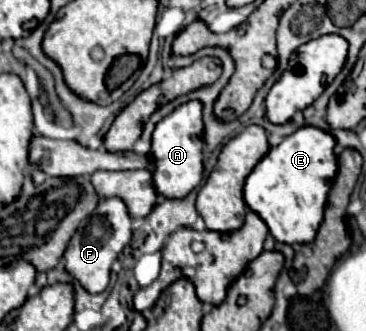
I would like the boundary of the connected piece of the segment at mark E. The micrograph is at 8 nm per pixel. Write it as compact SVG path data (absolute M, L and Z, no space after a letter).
M302 126L286 136L280 146L260 160L260 164L246 178L244 200L266 222L270 234L286 244L304 244L316 238L318 226L324 218L330 184L338 172L334 154L336 138L314 126Z

